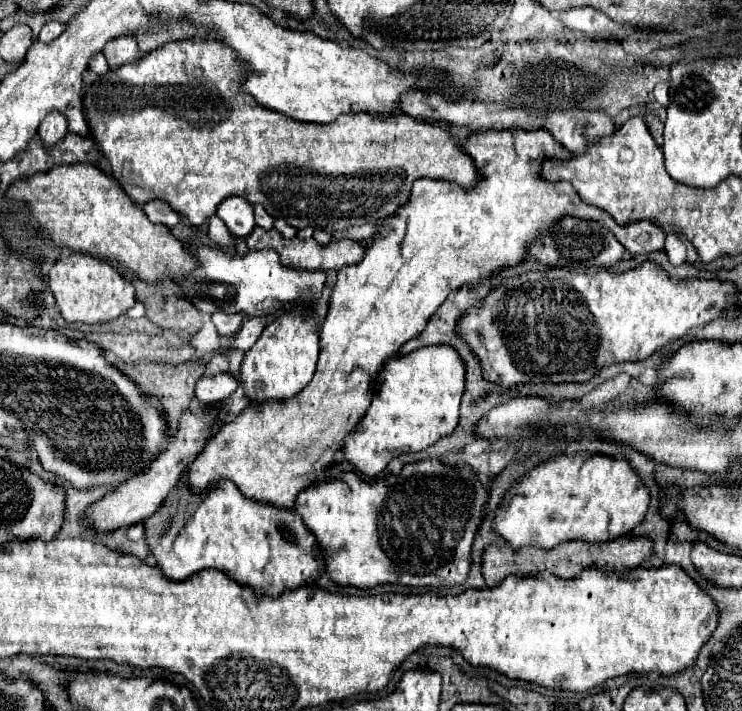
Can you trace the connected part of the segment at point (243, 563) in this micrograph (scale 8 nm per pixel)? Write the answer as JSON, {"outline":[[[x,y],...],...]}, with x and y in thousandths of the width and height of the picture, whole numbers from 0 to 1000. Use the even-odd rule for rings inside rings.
{"outline":[[[245,669],[218,714],[194,734],[194,762],[224,813],[245,819],[272,799],[291,799],[315,813],[315,819],[348,830],[348,835],[380,835],[383,830],[396,830],[437,805],[434,790],[429,790],[429,774],[423,774],[423,754],[407,740],[407,729],[399,729],[396,720],[326,698],[307,672],[296,672],[294,681],[272,692],[261,692],[251,678],[251,669]]]}

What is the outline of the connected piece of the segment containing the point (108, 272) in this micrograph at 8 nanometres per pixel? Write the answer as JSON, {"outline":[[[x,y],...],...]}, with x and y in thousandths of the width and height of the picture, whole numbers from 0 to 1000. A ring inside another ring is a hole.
{"outline":[[[94,354],[81,360],[73,368],[70,380],[65,383],[62,397],[89,453],[116,453],[116,456],[146,453],[151,447],[159,447],[183,428],[178,397],[170,394],[162,385],[162,380],[148,368],[113,354]]]}

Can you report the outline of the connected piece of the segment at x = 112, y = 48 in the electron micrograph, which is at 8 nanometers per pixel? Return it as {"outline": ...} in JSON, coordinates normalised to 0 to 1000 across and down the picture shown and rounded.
{"outline":[[[164,51],[164,53],[156,53],[154,59],[146,59],[140,79],[143,79],[148,96],[159,96],[167,90],[186,87],[191,73],[189,73],[189,68],[178,51]]]}

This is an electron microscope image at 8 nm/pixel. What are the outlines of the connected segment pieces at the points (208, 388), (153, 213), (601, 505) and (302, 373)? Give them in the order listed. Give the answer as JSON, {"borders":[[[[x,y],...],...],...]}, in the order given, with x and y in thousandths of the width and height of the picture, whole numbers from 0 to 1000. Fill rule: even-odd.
{"borders":[[[[299,523],[299,526],[288,526],[288,529],[272,529],[264,537],[261,554],[272,568],[291,571],[291,568],[299,568],[318,546],[321,546],[321,534],[313,526]]],[[[208,281],[208,284],[202,284],[202,287],[194,287],[191,295],[199,301],[199,307],[202,307],[208,315],[221,315],[221,318],[232,321],[232,318],[240,312],[240,301],[237,301],[224,284]]],[[[792,636],[757,639],[717,658],[685,689],[668,717],[666,745],[690,771],[747,771],[768,759],[817,765],[868,734],[873,712],[876,692],[846,647]]],[[[391,436],[391,442],[380,442],[380,447],[372,447],[364,459],[358,459],[345,484],[332,495],[323,518],[323,540],[340,568],[356,568],[364,563],[383,565],[399,557],[418,537],[426,520],[426,506],[429,506],[429,461],[420,453],[418,436]]]]}

